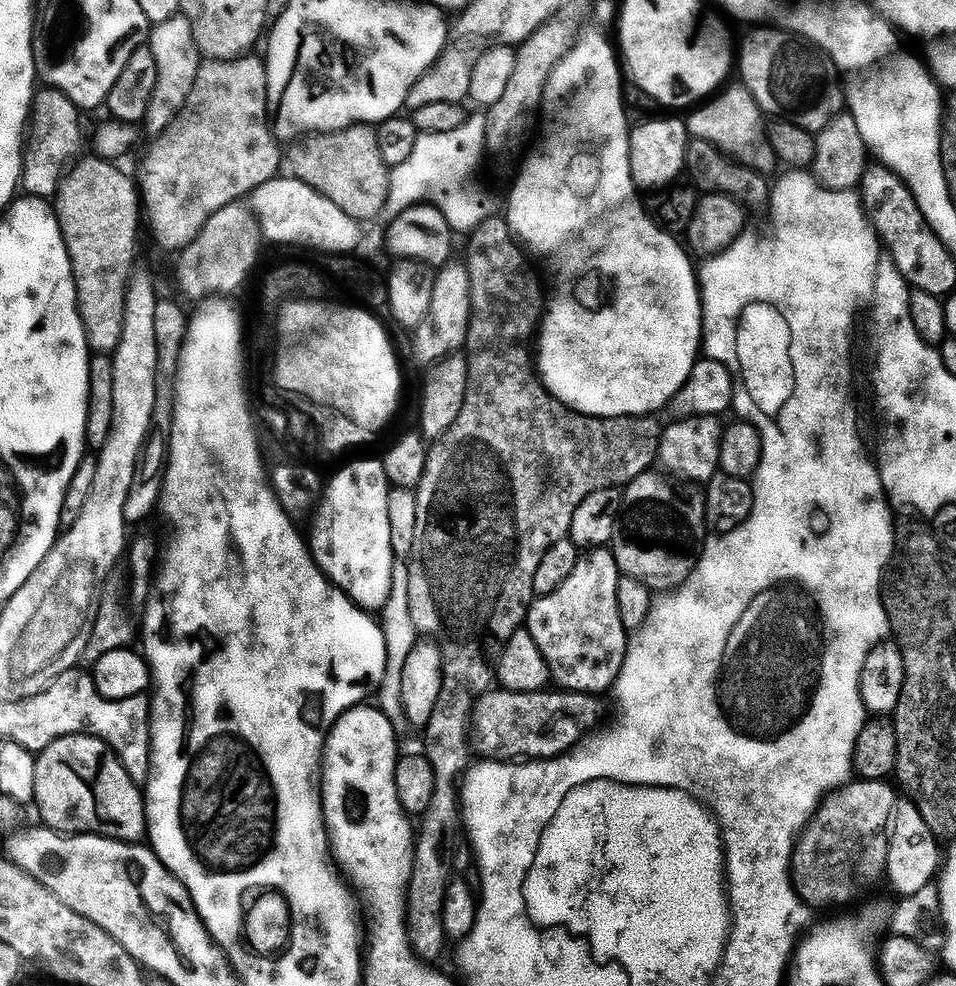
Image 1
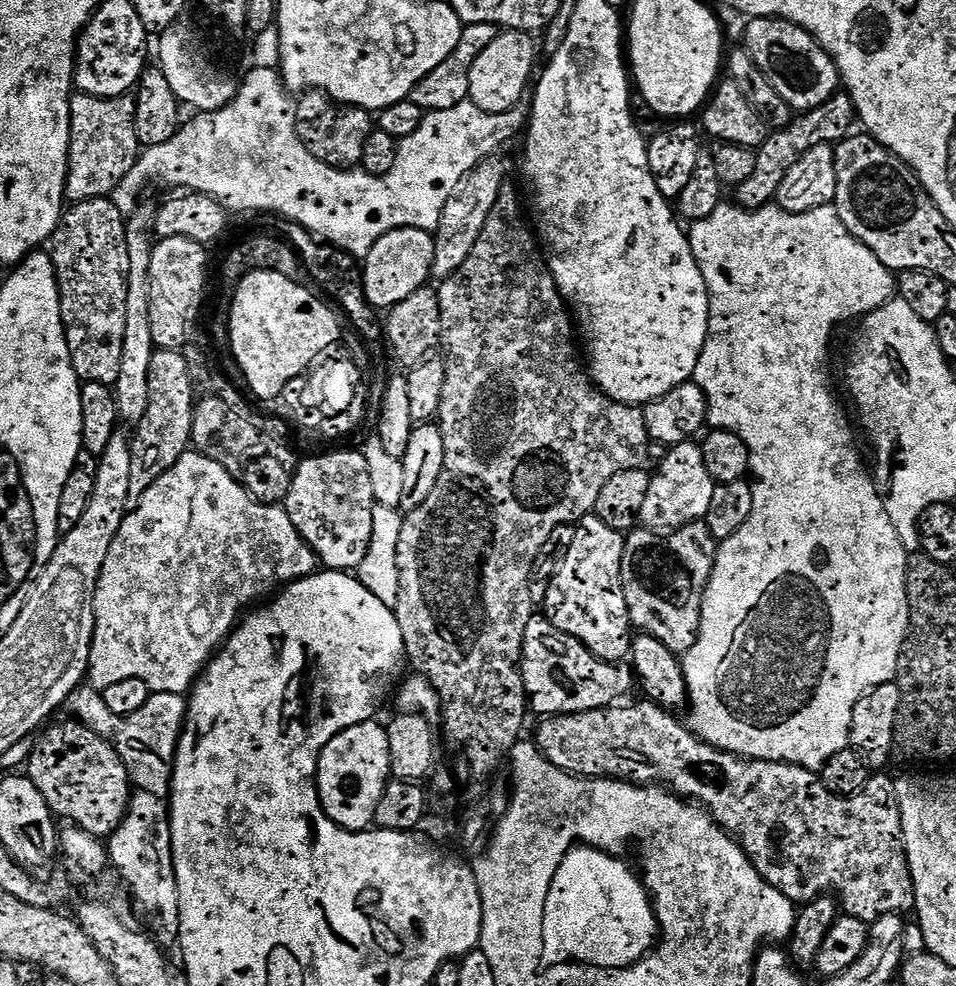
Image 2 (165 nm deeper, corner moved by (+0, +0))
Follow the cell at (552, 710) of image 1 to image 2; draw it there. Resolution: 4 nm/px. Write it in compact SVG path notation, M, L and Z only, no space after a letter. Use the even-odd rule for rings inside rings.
M644 698L641 699L641 704L626 704L628 702L621 703L619 706L611 706L602 709L592 709L586 710L584 713L570 713L568 715L555 715L550 716L539 721L540 725L536 728L536 737L534 737L534 743L546 759L552 763L552 766L559 771L569 772L572 776L583 776L585 778L607 778L610 780L627 780L629 784L642 784L645 786L656 786L656 785L664 785L670 786L671 791L675 793L675 795L683 798L688 802L695 802L699 807L705 809L709 816L712 817L713 820L716 821L717 824L720 825L721 828L724 829L725 832L731 834L738 841L741 848L743 848L744 852L748 856L749 860L752 861L752 865L754 866L754 870L758 870L758 874L764 877L764 880L770 885L774 886L774 890L778 890L782 895L785 896L788 900L791 900L793 904L797 906L805 906L811 903L812 900L818 899L820 896L832 893L835 896L835 899L838 901L839 907L842 909L843 915L853 916L855 920L862 920L865 924L871 926L874 921L878 918L882 918L883 916L890 916L893 914L904 914L904 911L911 909L913 905L916 903L916 890L912 886L912 875L910 874L910 870L908 869L908 861L904 859L904 849L902 847L902 840L900 835L900 807L898 806L898 802L896 801L894 795L894 780L893 777L888 776L880 776L884 774L876 774L869 779L867 786L865 786L861 792L858 794L854 794L853 796L835 796L834 794L830 794L830 790L826 790L824 788L824 783L820 781L819 775L815 771L809 770L807 768L803 768L802 766L798 766L797 764L783 764L782 762L778 762L777 760L745 760L742 756L735 756L732 752L725 752L722 748L715 748L714 745L709 744L706 740L701 740L699 736L696 735L695 731L691 727L683 728L682 725L679 724L678 721L675 720L673 713L671 711L665 710L660 707L658 704L652 703L651 700Z

